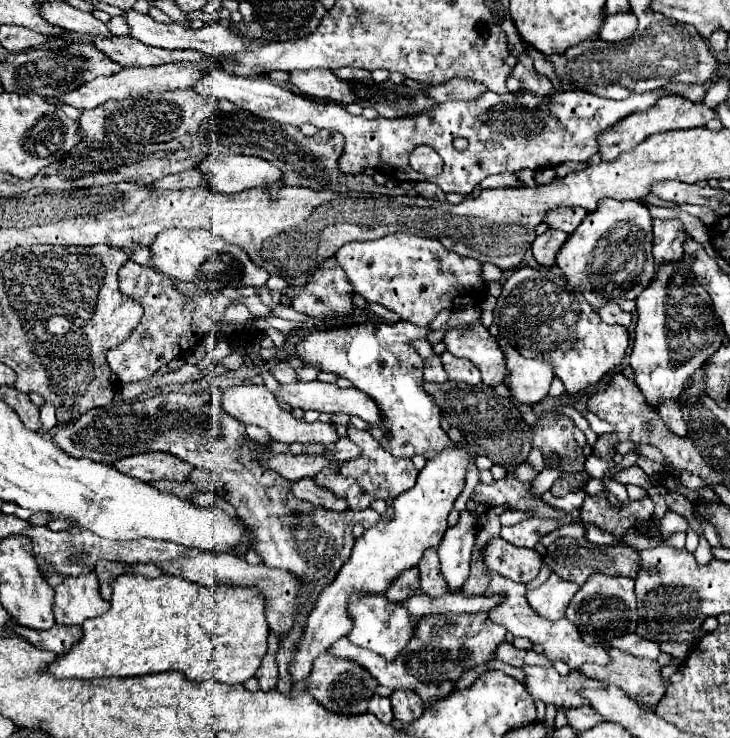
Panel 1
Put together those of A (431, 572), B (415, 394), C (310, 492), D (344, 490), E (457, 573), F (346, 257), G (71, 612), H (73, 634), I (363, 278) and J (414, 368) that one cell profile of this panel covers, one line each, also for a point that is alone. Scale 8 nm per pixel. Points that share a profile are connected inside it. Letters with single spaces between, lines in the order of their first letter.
A
B J
C
D
E
F I
G
H

